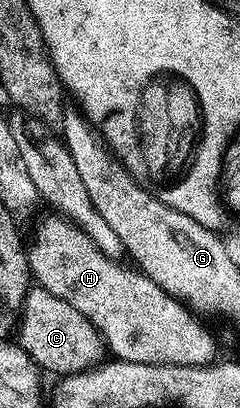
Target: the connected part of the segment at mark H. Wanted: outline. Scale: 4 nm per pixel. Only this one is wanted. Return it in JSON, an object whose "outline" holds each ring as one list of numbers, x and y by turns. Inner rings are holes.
{"outline":[[51,215,40,227,35,242,30,242,27,255,29,272,38,288,49,291,85,315,99,330,106,348,120,361,153,363,154,365,209,365,216,360,215,341,200,318,184,302,171,297,153,279,134,267,126,269,118,260,107,258,87,234,65,216]]}

